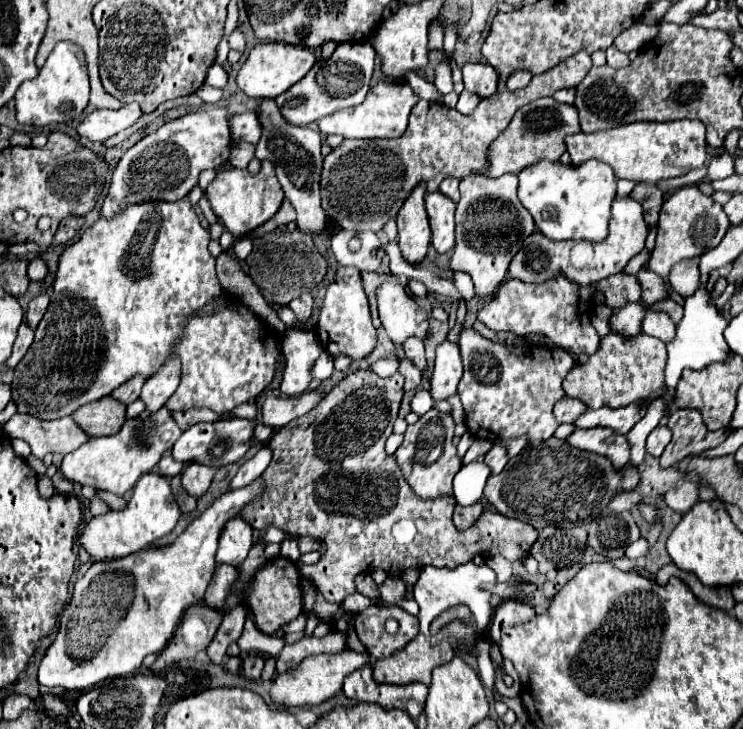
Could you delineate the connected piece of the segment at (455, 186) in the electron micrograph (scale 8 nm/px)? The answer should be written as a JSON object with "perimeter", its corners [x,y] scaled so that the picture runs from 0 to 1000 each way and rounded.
{"perimeter":[[[596,246],[591,262],[596,262],[596,267],[602,267],[604,273],[615,278],[618,276],[618,246]]]}

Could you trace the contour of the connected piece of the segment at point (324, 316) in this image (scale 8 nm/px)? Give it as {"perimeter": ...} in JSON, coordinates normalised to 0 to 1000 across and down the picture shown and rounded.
{"perimeter":[[[456,366],[454,369],[451,385],[440,394],[427,451],[429,451],[429,457],[427,457],[429,468],[435,471],[437,481],[445,487],[467,484],[475,495],[486,495],[505,479],[507,454],[499,440],[497,410],[491,405],[483,369],[478,369],[478,366]]]}

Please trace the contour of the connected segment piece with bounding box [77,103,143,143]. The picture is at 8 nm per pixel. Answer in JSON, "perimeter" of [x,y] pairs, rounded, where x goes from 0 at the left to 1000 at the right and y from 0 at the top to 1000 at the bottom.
{"perimeter":[[[182,141],[166,144],[157,152],[147,152],[147,150],[128,150],[122,152],[104,174],[104,182],[109,188],[117,188],[120,193],[144,193],[147,188],[157,185],[160,180],[176,174],[187,160],[190,160],[190,150]]]}

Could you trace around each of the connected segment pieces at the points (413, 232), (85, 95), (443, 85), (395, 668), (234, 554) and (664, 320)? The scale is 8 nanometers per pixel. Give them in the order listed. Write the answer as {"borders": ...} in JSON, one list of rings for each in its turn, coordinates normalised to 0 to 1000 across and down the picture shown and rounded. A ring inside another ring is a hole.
{"borders":[[[[569,251],[559,254],[548,276],[534,292],[534,311],[537,311],[537,339],[542,353],[550,361],[567,361],[577,342],[580,314],[572,292],[572,270],[575,257]]],[[[96,56],[79,59],[63,78],[52,103],[26,119],[20,141],[23,166],[31,171],[69,171],[112,155],[120,141],[120,103],[112,70]]],[[[591,89],[591,92],[588,92],[588,108],[585,108],[585,119],[588,119],[594,128],[607,128],[607,125],[610,125],[607,92],[604,92],[604,89]]],[[[561,871],[559,879],[548,882],[548,888],[537,890],[521,904],[507,904],[502,909],[502,931],[507,937],[529,937],[545,940],[556,934],[567,934],[572,940],[580,937],[583,915],[594,912],[596,904],[588,888],[580,888],[572,871]]],[[[324,709],[306,715],[292,753],[292,770],[306,775],[324,775],[341,750],[341,726]]],[[[868,416],[868,443],[863,449],[863,457],[884,462],[898,471],[908,460],[908,443],[903,440],[903,435],[898,435],[898,429],[882,427],[879,418]]]]}

